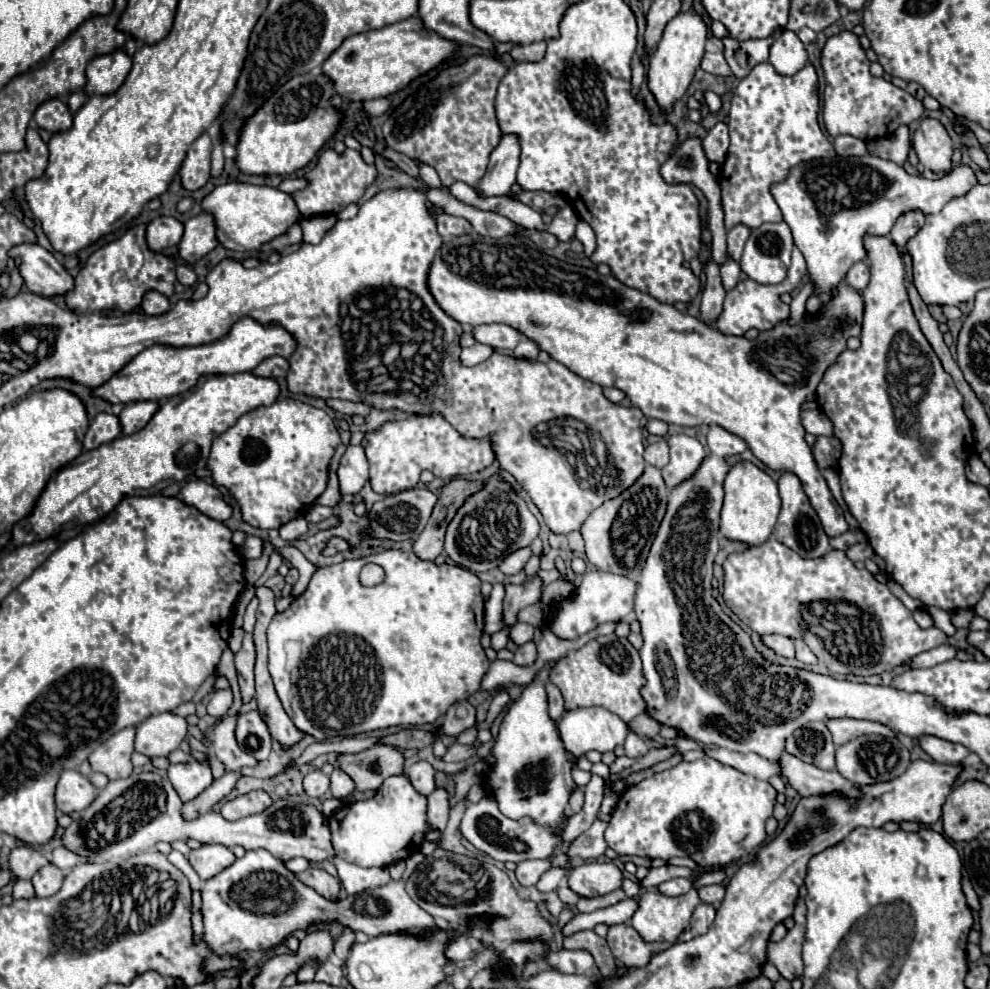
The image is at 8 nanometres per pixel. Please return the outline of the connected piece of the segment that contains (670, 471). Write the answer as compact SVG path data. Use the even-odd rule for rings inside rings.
M685 434L669 436L667 444L671 460L661 472L667 488L673 488L673 484L681 484L681 480L693 476L693 468L697 468L697 464L701 464L701 460L705 458L705 448L699 444L697 438Z

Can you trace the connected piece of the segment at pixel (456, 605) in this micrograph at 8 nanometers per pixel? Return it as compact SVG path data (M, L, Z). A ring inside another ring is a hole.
M385 550L381 554L357 558L357 560L345 560L335 566L319 568L307 590L293 598L291 606L285 612L277 612L267 628L267 640L269 640L269 674L273 678L275 690L279 700L283 702L285 712L293 720L293 724L305 732L315 736L317 740L325 740L331 736L357 736L371 730L381 728L393 728L393 726L421 726L421 724L433 724L437 722L447 708L457 700L467 700L473 692L479 690L481 678L489 668L489 660L479 644L479 638L483 634L483 596L481 596L481 580L461 568L461 566L449 566L449 564L435 564L417 560L413 552L401 552L401 550ZM365 564L379 564L385 570L385 580L373 588L365 588L359 582L359 570Z

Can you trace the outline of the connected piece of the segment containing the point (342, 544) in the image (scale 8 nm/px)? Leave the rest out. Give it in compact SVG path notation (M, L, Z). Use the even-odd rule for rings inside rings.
M331 536L325 550L323 550L323 556L335 556L337 552L345 552L349 550L351 544L345 540L345 538L339 538L339 536Z

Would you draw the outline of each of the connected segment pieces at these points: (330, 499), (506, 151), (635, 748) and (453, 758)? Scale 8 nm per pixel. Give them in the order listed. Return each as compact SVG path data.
M335 462L331 466L329 472L329 484L327 490L317 498L315 504L323 504L323 506L337 506L341 502L341 492L339 492L339 480L337 480L337 470L335 470Z
M503 136L499 146L491 152L489 168L477 184L481 198L507 196L515 184L515 172L519 166L519 142L517 136Z
M629 734L625 738L625 754L629 758L639 758L639 756L645 756L647 752L649 752L649 746L647 746L647 742L641 736Z
M453 742L453 744L447 746L447 752L445 752L445 756L441 760L445 760L445 762L461 762L461 760L471 758L473 754L475 754L475 746L463 746L463 744Z

